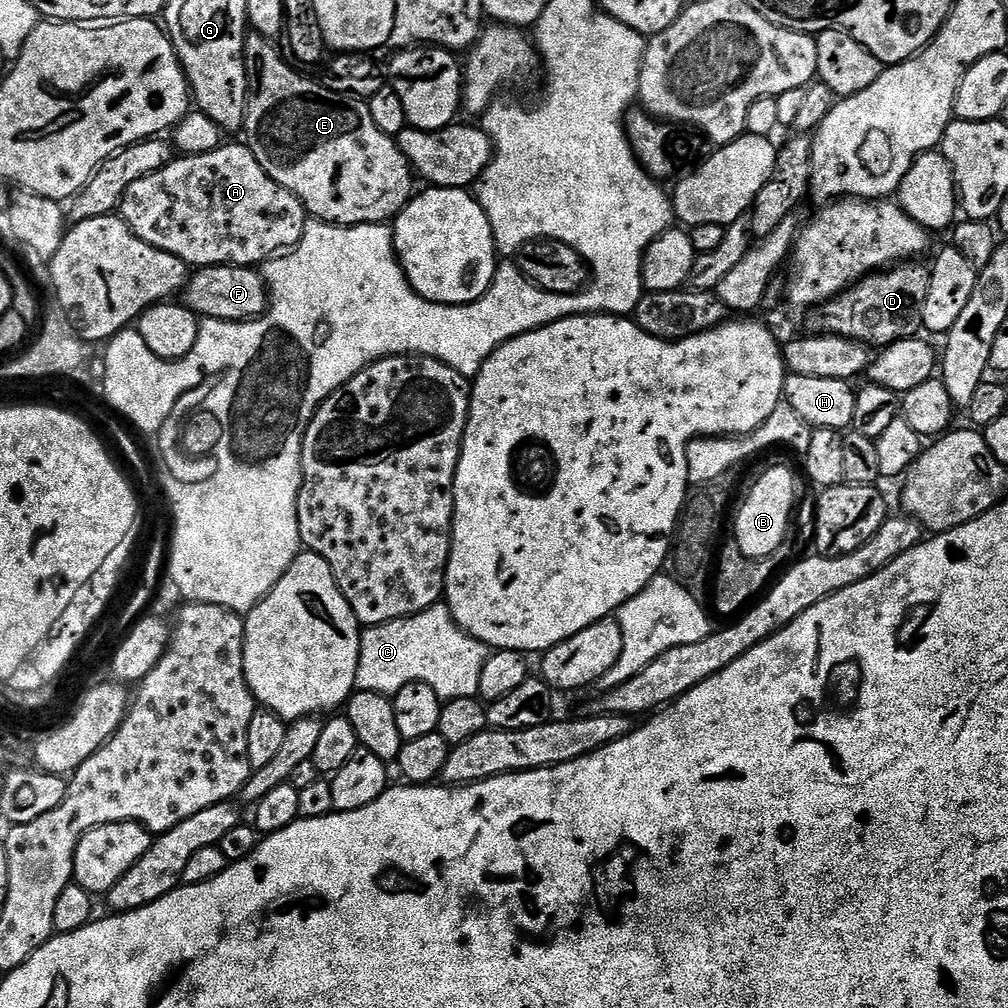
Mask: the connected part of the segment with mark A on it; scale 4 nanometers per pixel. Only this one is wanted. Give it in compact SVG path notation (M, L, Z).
M221 143L219 148L201 156L181 155L154 174L138 178L120 200L120 219L126 221L142 242L166 250L196 268L215 268L218 264L235 264L238 268L263 266L295 248L304 236L306 223L302 202L298 202L286 186L278 186L278 182L258 166L258 158L254 158L247 143L239 143Z

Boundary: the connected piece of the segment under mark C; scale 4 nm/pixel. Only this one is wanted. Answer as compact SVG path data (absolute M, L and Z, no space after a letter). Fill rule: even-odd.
M437 602L413 616L361 631L356 688L362 692L381 692L391 698L402 686L417 680L435 690L444 702L479 697L482 666L489 655L482 641L457 626L447 603Z

